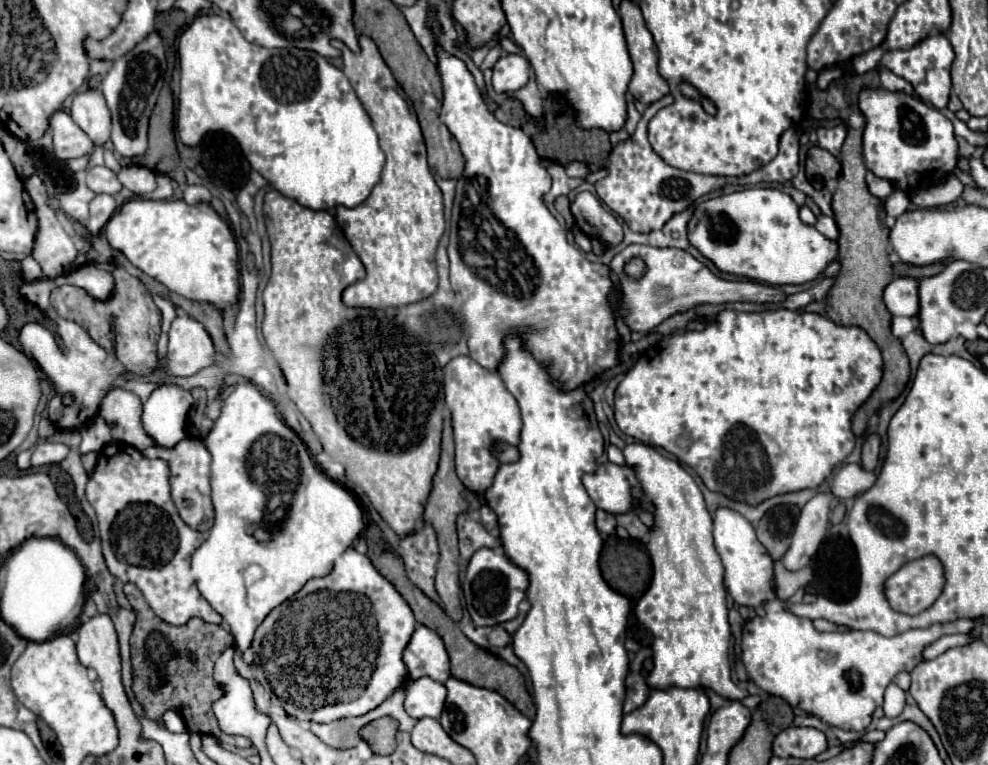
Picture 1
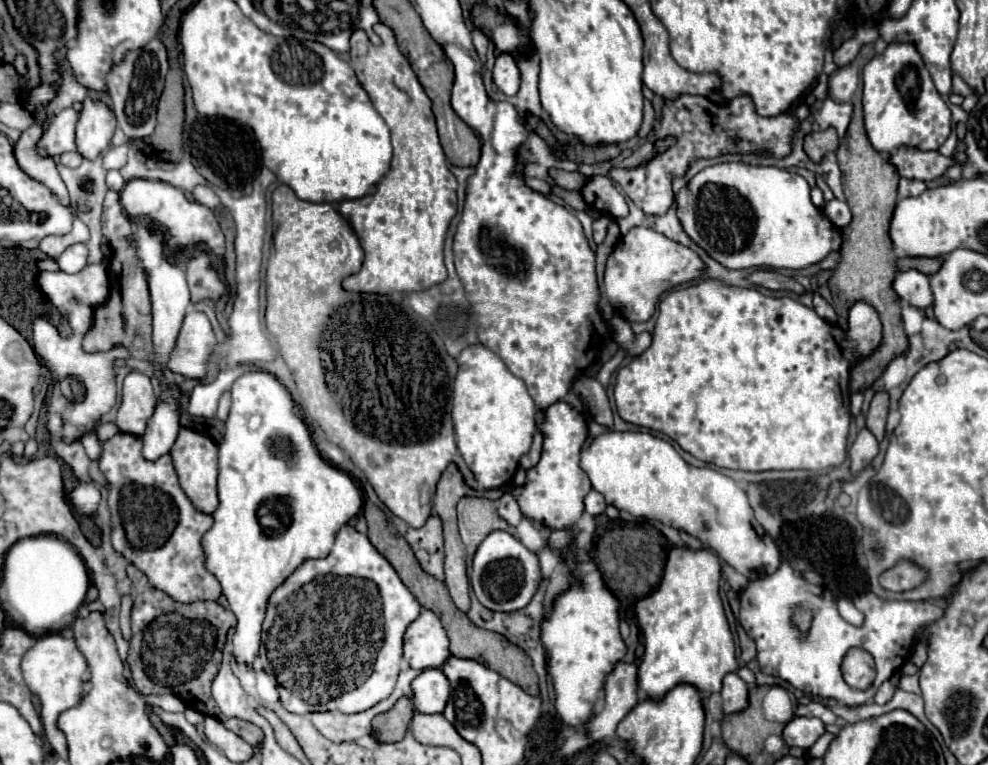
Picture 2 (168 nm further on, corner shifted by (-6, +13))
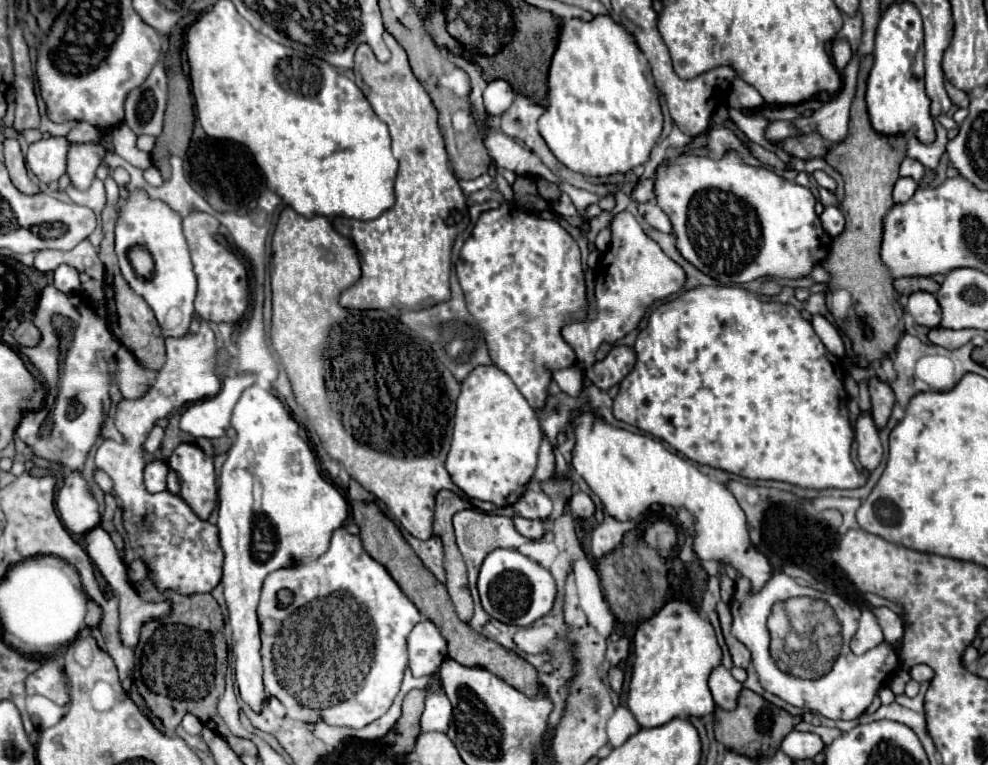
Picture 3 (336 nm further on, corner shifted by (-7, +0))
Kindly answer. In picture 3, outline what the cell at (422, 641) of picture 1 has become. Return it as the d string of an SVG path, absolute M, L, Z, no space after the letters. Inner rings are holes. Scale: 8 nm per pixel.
M423 620L419 622L409 638L407 638L407 650L409 650L409 670L415 678L431 676L439 670L443 660L447 658L447 644L433 622Z

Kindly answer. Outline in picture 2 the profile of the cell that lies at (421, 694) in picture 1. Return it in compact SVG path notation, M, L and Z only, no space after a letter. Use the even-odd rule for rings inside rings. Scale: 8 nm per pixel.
M426 669L412 681L414 709L418 713L442 713L450 697L451 687L440 669Z

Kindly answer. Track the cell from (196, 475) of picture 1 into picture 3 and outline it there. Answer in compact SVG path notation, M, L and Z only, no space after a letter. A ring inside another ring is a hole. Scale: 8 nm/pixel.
M179 444L169 458L169 468L173 468L179 476L179 496L201 520L207 520L217 504L217 476L213 458L209 458L195 444Z

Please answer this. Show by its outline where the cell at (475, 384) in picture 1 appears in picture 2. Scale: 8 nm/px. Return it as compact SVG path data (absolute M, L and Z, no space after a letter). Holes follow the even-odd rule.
M470 345L458 357L458 375L454 381L452 423L456 431L456 447L462 453L468 469L474 473L482 489L500 489L512 483L518 469L518 459L530 451L536 433L536 405L520 377L514 377L504 361L484 345Z

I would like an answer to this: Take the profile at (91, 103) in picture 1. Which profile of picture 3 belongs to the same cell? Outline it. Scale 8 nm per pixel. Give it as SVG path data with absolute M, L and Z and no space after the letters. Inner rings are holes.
M71 144L67 156L67 174L73 186L87 190L95 180L95 170L105 158L105 148L101 144Z

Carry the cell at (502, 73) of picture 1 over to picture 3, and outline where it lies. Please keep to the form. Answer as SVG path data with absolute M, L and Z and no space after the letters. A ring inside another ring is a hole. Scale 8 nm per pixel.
M493 80L483 92L485 110L489 112L489 116L503 114L513 104L513 98L515 92L507 80Z

